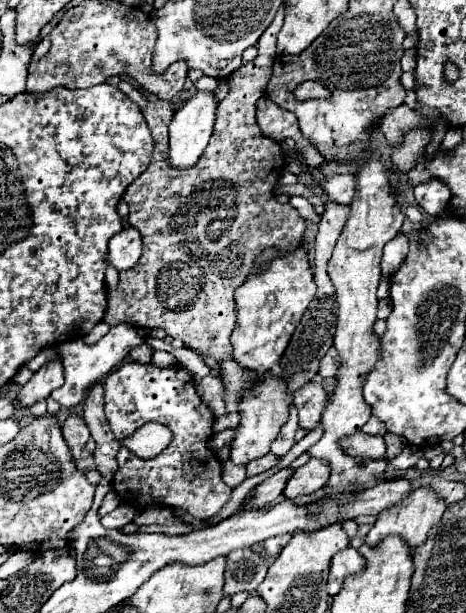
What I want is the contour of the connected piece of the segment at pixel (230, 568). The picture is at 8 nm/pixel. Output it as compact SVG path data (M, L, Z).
M250 547L232 551L232 555L226 557L226 595L234 595L238 591L254 591L262 579L266 577L266 561L254 553Z

